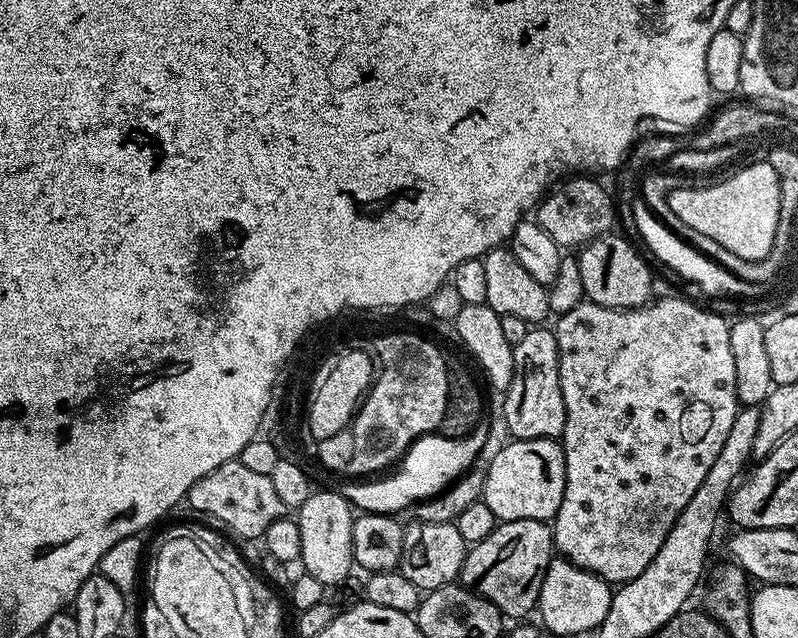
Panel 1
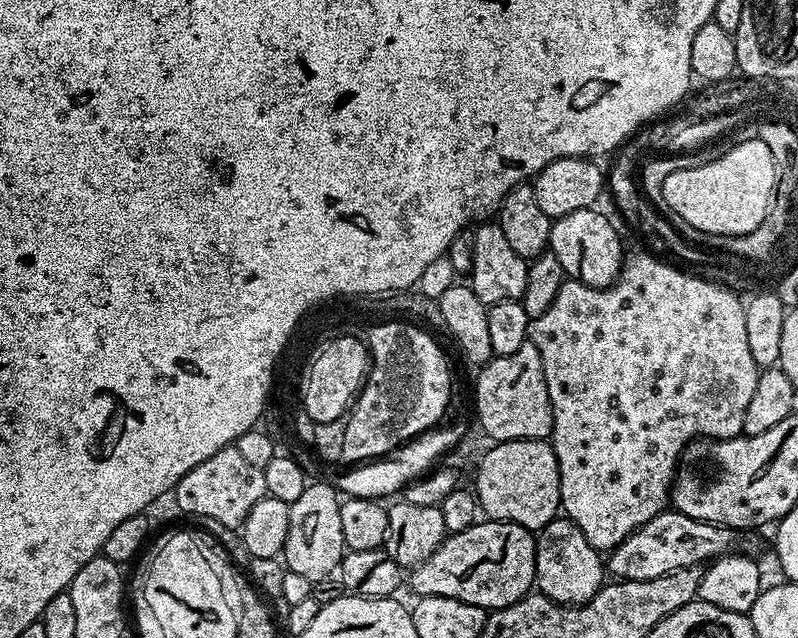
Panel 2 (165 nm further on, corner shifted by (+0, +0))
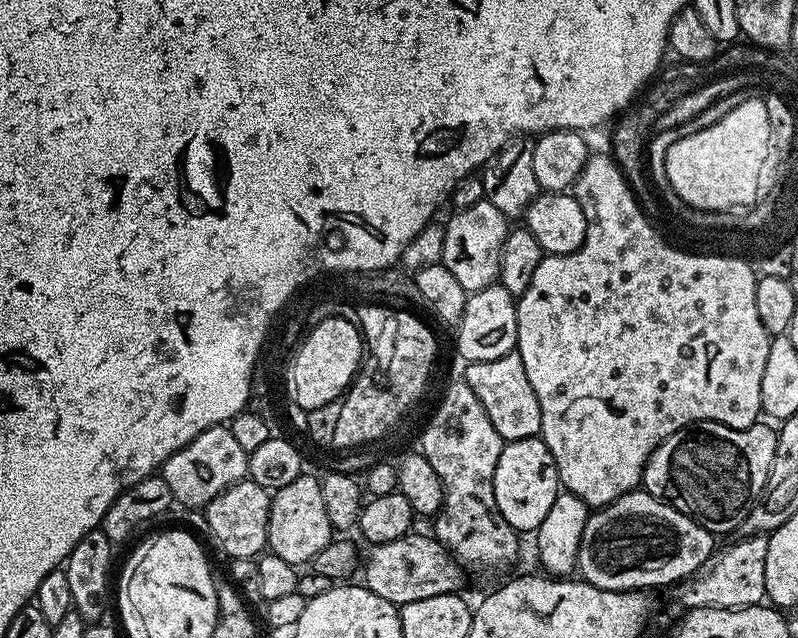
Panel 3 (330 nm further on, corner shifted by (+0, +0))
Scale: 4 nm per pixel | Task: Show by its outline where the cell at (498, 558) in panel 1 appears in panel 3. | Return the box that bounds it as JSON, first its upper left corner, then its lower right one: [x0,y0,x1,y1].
[363,534,465,605]

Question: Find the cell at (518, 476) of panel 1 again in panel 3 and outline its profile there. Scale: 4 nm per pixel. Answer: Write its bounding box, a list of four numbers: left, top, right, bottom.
[494,436,561,533]

